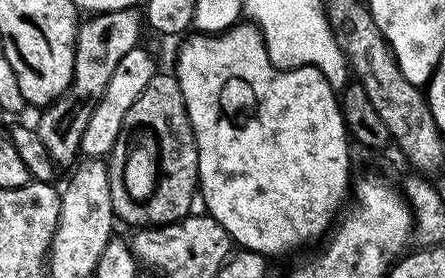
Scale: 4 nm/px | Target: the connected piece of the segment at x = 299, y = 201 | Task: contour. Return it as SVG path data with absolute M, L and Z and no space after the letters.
M238 22L225 32L218 32L217 35L189 34L181 42L181 49L177 52L175 75L183 90L187 114L195 134L197 182L199 194L205 203L206 213L213 216L215 222L219 222L219 226L223 226L223 230L227 230L227 234L232 238L234 245L251 252L259 252L266 258L274 258L273 256L279 255L280 252L293 252L296 248L311 243L312 240L319 239L318 241L320 241L330 231L334 221L338 219L339 213L351 192L351 176L349 180L351 137L345 130L345 119L341 113L338 93L330 86L327 77L318 68L284 69L274 66L267 54L263 34L252 22Z

